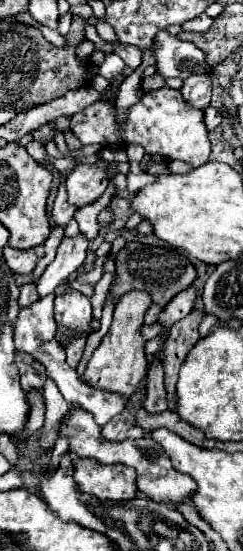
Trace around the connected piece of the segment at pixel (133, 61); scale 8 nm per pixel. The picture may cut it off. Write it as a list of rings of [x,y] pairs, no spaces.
[[[112,43],[112,49],[114,49],[114,53],[118,53],[118,55],[122,57],[122,61],[124,61],[128,67],[132,67],[132,69],[140,67],[140,63],[142,63],[142,53],[140,53],[140,49],[136,49],[136,47],[132,47],[132,45],[122,45],[122,43]]]

